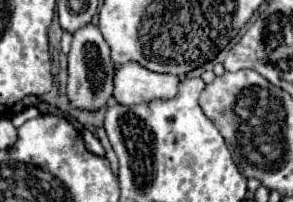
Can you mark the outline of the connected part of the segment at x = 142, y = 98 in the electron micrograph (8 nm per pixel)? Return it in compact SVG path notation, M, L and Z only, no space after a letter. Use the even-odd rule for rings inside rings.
M136 62L116 68L114 98L122 106L150 104L150 100L172 100L178 94L180 78L156 74Z

